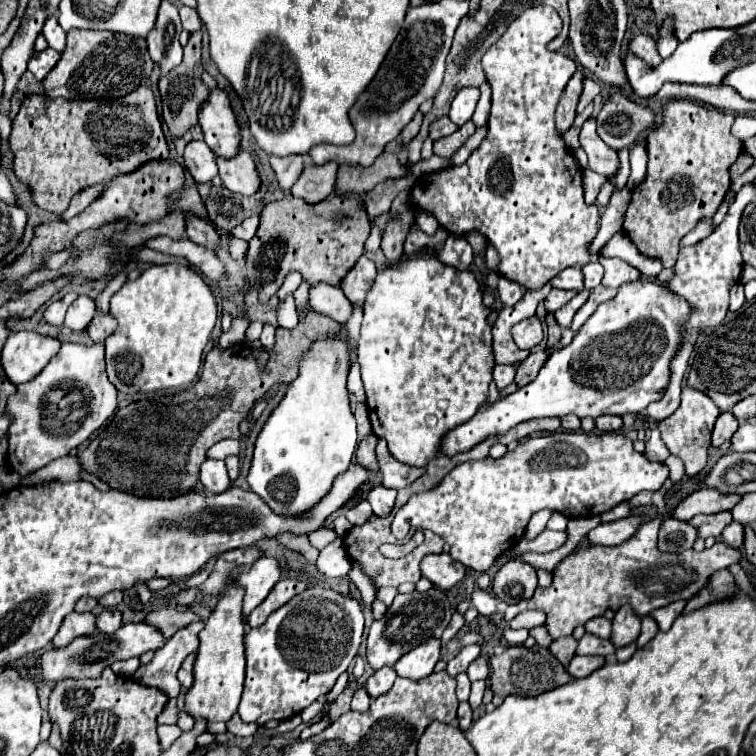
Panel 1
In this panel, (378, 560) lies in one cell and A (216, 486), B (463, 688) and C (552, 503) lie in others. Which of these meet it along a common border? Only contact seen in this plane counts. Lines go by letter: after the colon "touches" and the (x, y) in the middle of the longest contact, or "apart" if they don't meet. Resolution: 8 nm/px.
A: apart
B: apart
C: touches (436, 534)

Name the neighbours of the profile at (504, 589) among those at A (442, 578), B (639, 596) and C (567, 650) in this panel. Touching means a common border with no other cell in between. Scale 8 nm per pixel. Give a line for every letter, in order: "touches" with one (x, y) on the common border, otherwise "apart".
A: apart
B: touches (525, 599)
C: apart

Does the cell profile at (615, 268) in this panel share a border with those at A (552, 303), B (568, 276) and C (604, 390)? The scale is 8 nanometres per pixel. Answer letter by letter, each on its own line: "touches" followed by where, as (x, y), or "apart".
A: apart
B: apart
C: touches (629, 281)

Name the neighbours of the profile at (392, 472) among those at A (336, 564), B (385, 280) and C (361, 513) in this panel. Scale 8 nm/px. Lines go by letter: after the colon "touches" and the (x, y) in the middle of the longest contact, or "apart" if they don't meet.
A: apart
B: touches (397, 458)
C: apart

